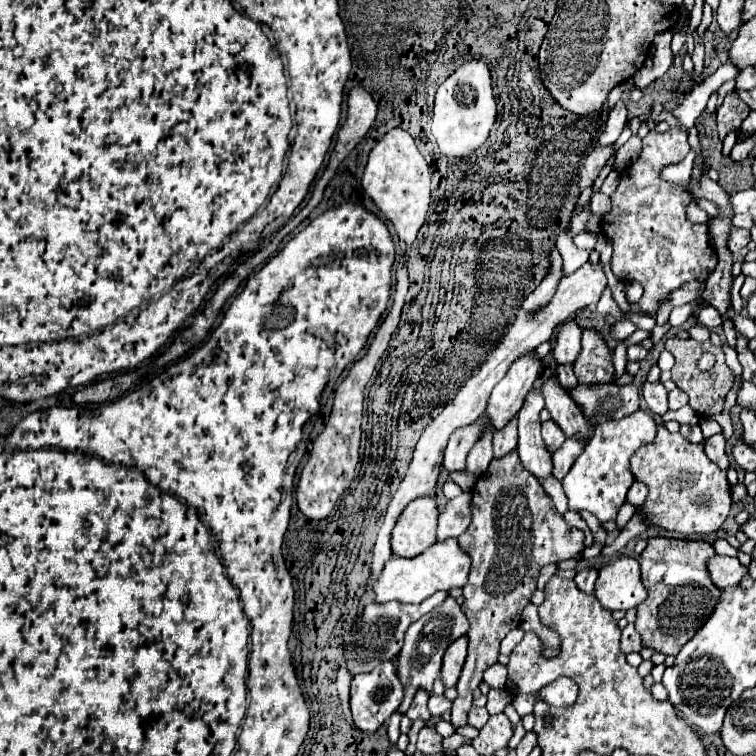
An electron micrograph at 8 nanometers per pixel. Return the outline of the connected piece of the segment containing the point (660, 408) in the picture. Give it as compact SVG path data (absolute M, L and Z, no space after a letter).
M646 382L644 388L642 388L642 396L646 400L646 406L654 414L664 416L668 412L668 392L666 392L666 388L660 382L656 382L656 384Z

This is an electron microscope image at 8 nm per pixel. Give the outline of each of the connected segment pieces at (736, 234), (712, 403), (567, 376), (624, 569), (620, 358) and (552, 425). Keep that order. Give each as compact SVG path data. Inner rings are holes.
M732 228L730 240L728 240L728 248L730 248L732 252L740 252L748 242L750 242L750 232L748 232L748 230Z
M674 336L674 338L668 338L668 340L666 340L666 350L676 356L676 364L674 364L674 368L672 368L672 380L676 382L676 386L678 386L680 390L684 390L684 392L688 394L688 398L690 398L690 402L688 402L690 408L692 408L698 416L702 416L702 418L710 418L710 416L720 414L720 412L722 412L722 406L724 406L726 394L728 394L730 388L734 386L734 376L732 376L730 368L728 368L726 362L724 362L724 350L722 350L722 346L714 346L712 342L700 344L700 342L692 340L692 338L690 338L690 340L680 340L680 338ZM704 350L708 350L708 352L712 352L712 354L716 356L716 364L714 364L714 368L708 370L708 372L702 372L702 370L698 368L698 358L704 354Z
M570 364L558 366L558 368L556 368L556 374L558 374L560 384L562 384L568 392L572 392L572 390L578 386L578 380L576 380L576 376L574 376L574 372L572 372L572 366L570 366Z
M624 556L604 566L598 572L594 594L608 610L638 608L646 600L646 588L640 580L638 560Z
M619 343L613 351L613 365L615 368L614 381L621 377L627 365L627 347L623 343Z
M548 420L548 422L542 422L542 438L546 442L546 446L550 448L550 452L554 452L564 440L564 432L558 428L558 424L554 420Z

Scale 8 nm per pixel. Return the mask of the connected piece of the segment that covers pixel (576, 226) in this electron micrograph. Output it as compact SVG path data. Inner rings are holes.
M588 205L582 211L582 213L571 218L570 234L572 238L584 229L586 221L590 217L590 215L591 215L591 210L590 210L590 206Z

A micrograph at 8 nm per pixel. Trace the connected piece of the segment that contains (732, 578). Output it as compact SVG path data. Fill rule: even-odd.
M714 556L710 558L710 576L718 588L728 588L736 586L742 582L744 576L748 576L748 566L742 566L738 558L734 556Z

